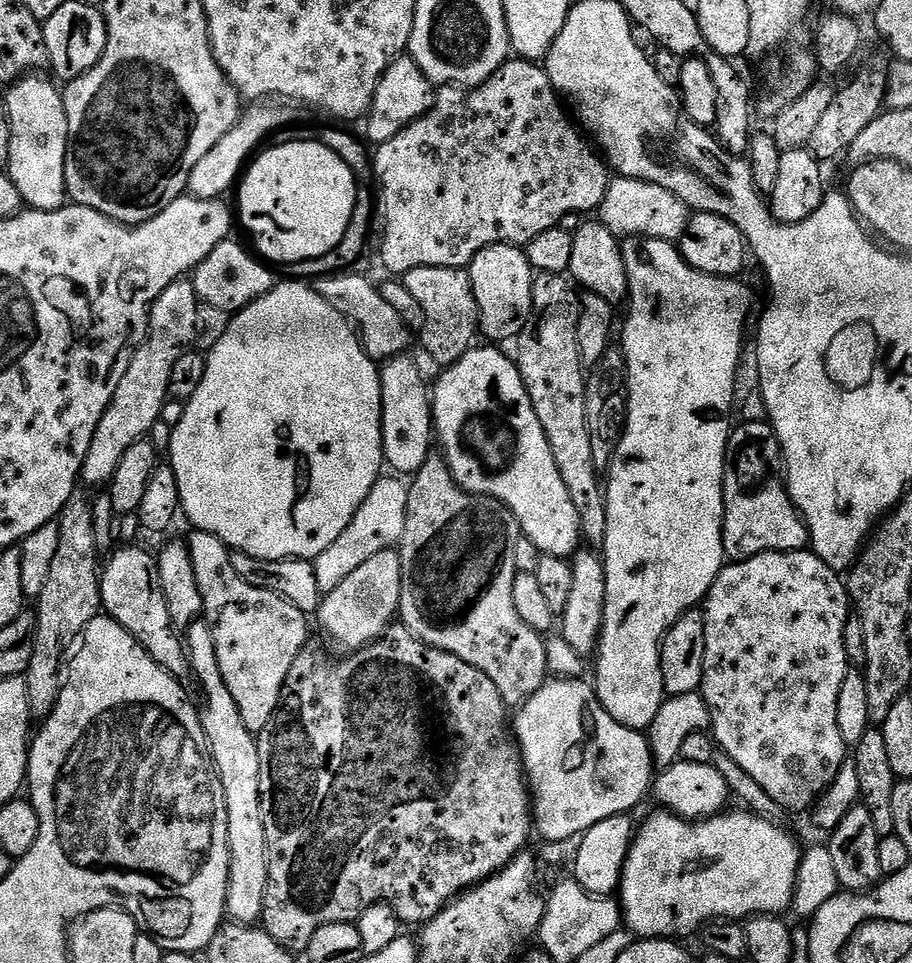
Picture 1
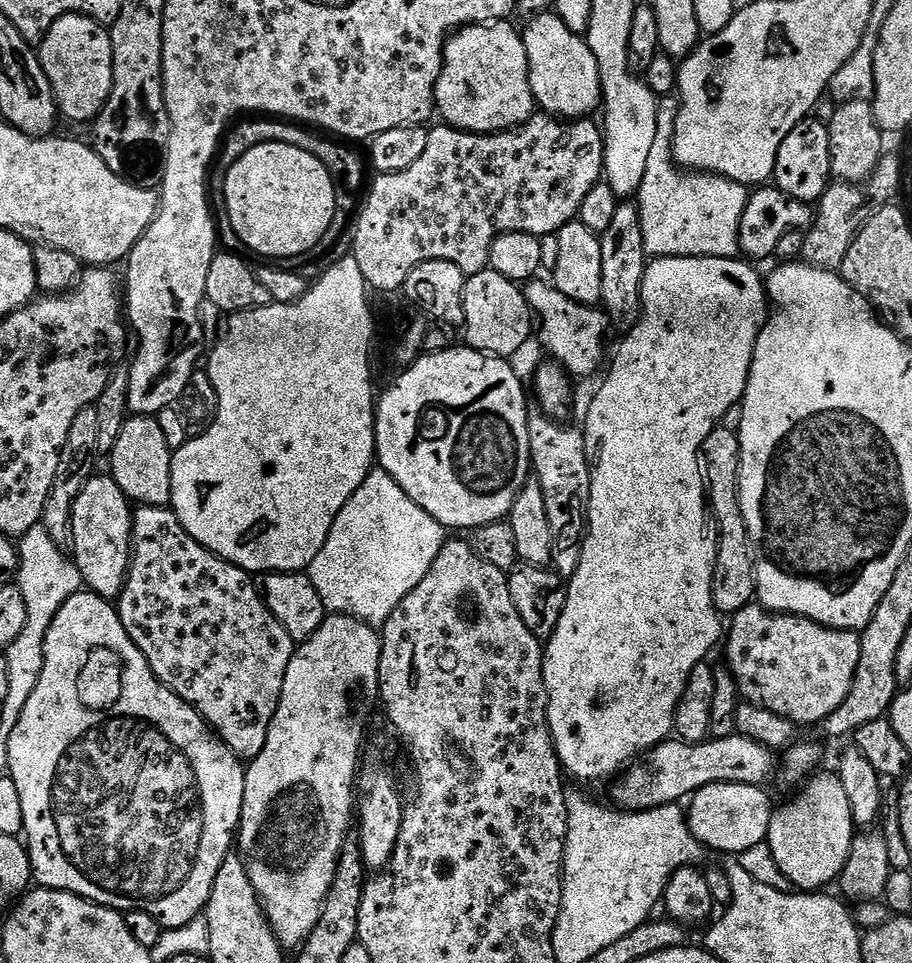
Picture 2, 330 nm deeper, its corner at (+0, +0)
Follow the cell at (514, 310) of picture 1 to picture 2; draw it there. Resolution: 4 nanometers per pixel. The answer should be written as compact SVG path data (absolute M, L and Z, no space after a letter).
M485 270L464 281L464 323L462 325L467 347L477 348L490 356L512 358L532 332L534 313L528 304L525 289L502 274Z

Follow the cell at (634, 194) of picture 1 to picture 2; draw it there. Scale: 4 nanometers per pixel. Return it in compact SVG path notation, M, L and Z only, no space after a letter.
M675 95L662 96L658 100L658 130L654 134L654 147L646 158L646 174L638 193L638 207L642 218L642 242L650 258L661 256L705 256L706 258L735 257L740 251L738 226L742 222L742 210L746 210L749 189L725 176L703 170L685 170L672 157L672 139L676 119L680 113L680 101Z

